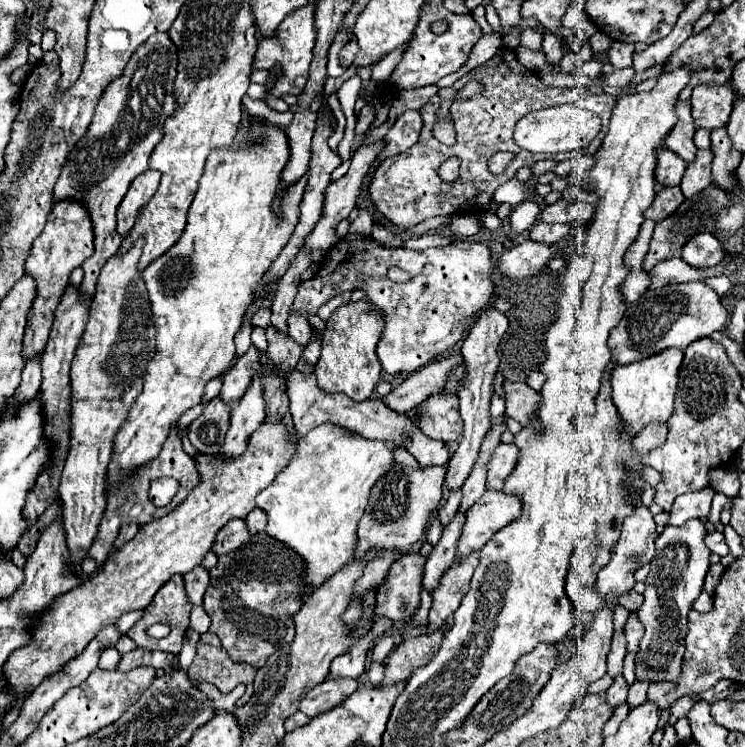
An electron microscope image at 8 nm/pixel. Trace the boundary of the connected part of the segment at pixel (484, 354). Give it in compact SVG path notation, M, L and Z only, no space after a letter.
M487 309L481 313L479 321L473 325L473 329L469 331L467 339L461 345L461 353L465 357L465 385L461 387L459 399L461 399L461 419L463 419L463 439L457 447L457 451L453 453L449 465L447 465L447 479L445 485L449 491L455 491L459 487L463 487L463 483L467 481L471 469L473 469L473 461L477 461L477 453L481 447L481 441L485 437L485 433L491 427L491 413L489 413L489 401L491 401L491 393L493 393L493 375L497 371L499 365L499 357L497 357L497 345L503 339L505 331L507 331L507 317L495 309Z

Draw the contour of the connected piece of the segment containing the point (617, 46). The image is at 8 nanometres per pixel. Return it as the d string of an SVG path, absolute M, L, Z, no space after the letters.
M613 41L607 51L607 59L615 69L631 67L631 55L633 55L633 45L621 41Z

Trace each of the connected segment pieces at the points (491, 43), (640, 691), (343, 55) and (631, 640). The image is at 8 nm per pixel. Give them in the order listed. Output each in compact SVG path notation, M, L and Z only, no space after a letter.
M491 33L491 35L483 35L481 39L479 39L479 43L471 49L471 53L469 53L469 59L465 61L465 65L457 71L457 73L451 73L451 75L447 75L447 77L443 77L437 85L439 87L451 87L457 79L461 79L463 75L467 75L471 69L475 69L475 67L479 67L479 65L483 65L483 63L487 63L499 49L503 47L503 39L497 35L497 33Z
M635 681L629 687L629 697L627 697L629 709L635 709L637 705L643 705L647 701L647 687L649 687L649 681Z
M351 39L351 41L341 49L341 53L339 53L341 65L343 65L343 67L349 67L349 65L353 63L353 59L355 59L357 51L359 51L359 45L357 45L357 41L355 41L355 39Z
M635 613L629 615L625 623L625 639L627 639L627 653L635 653L639 649L639 641L643 637L643 625Z

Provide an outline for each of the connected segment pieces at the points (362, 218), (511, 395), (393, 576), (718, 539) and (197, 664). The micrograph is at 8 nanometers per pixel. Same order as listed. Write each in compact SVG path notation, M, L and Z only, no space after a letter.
M359 209L357 219L351 223L349 235L351 235L351 233L365 233L365 235L371 235L371 225L373 225L373 221L371 221L369 211L367 211L367 209Z
M503 383L503 393L505 393L505 415L519 421L521 425L529 425L529 415L531 415L531 407L537 407L539 403L539 393L533 391L529 385L525 383Z
M411 551L393 563L385 585L377 595L375 613L391 621L411 621L421 605L425 555Z
M719 531L707 533L707 535L705 535L705 545L709 545L711 553L717 553L719 557L723 557L723 555L727 555L727 553L729 553L729 547L725 545L723 533L719 533Z
M203 633L197 643L197 655L187 669L187 675L193 683L207 681L217 685L221 693L229 693L239 683L251 683L255 669L251 665L231 661L221 641L213 633Z

